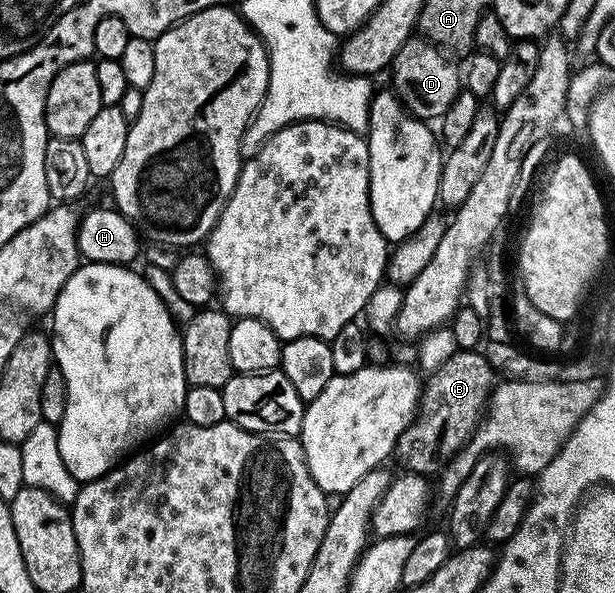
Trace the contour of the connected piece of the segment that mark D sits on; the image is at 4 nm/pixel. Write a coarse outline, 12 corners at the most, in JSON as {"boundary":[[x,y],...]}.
{"boundary":[[422,36],[389,67],[394,93],[416,118],[442,119],[461,70]]}

